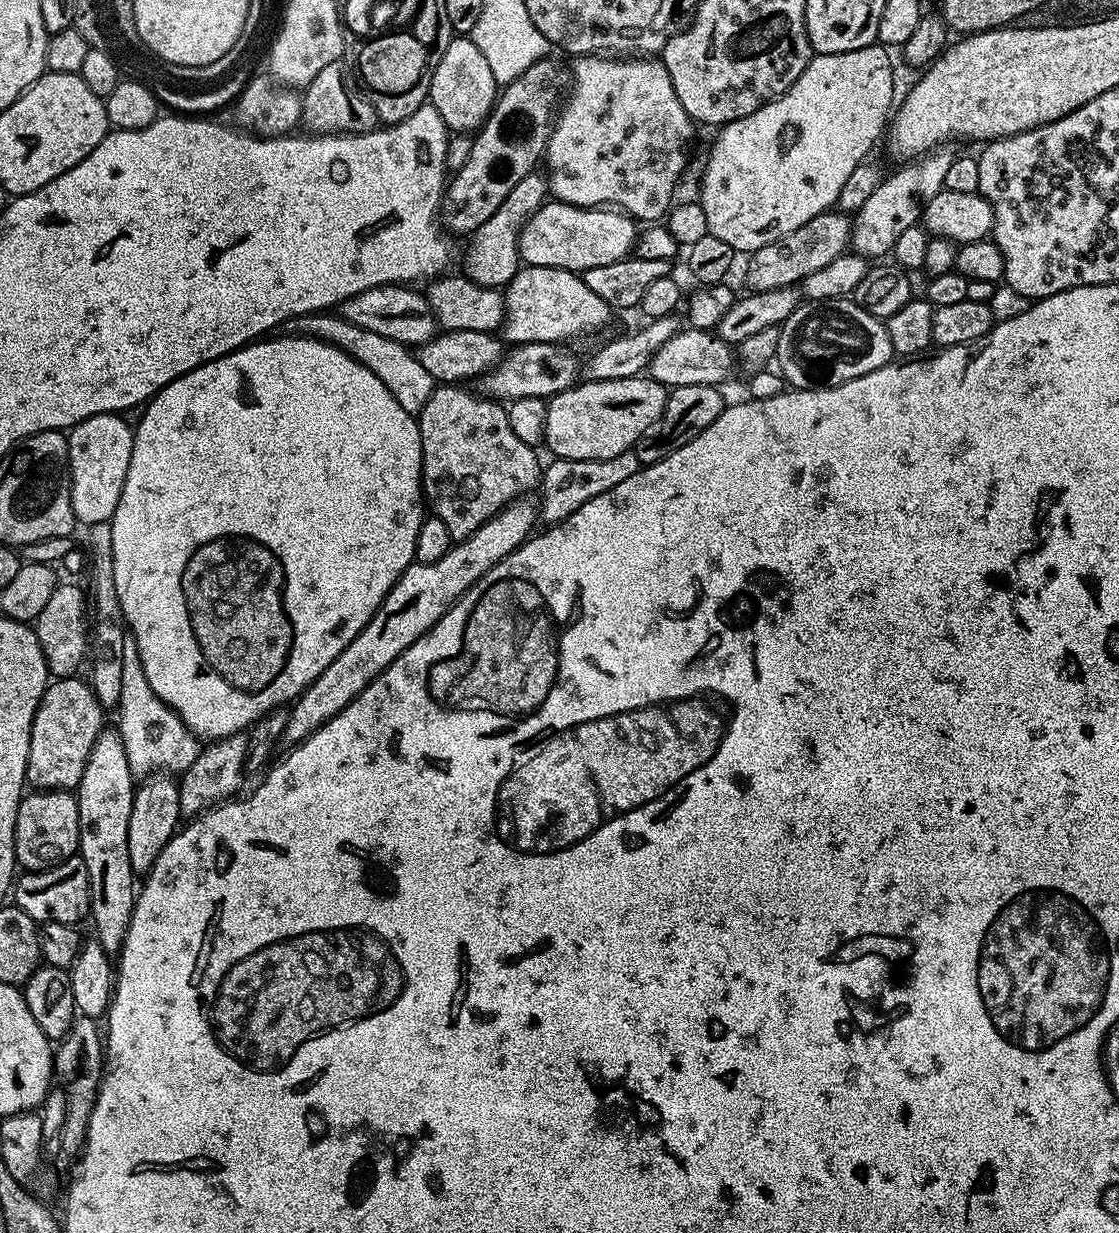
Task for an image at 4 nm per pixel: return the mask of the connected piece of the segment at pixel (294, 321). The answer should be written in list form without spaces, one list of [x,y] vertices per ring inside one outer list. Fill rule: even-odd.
[[[325,310],[313,312],[311,316],[294,316],[282,328],[289,336],[317,336],[362,362],[375,376],[382,378],[382,386],[386,386],[386,390],[390,390],[390,394],[398,398],[398,406],[402,406],[402,410],[407,412],[420,413],[438,387],[438,381],[432,377],[430,370],[426,370],[426,366],[422,366],[422,362],[418,362],[416,352],[409,345],[394,342],[394,338],[382,338],[382,334],[374,334],[374,330],[364,330],[342,315]]]

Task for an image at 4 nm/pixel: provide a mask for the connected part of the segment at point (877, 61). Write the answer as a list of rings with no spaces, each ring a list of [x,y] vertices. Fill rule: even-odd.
[[[875,43],[862,50],[850,50],[842,54],[813,55],[806,70],[802,70],[800,77],[777,100],[763,104],[758,110],[754,110],[754,114],[750,114],[746,118],[738,118],[719,129],[720,137],[717,138],[716,145],[713,146],[712,153],[708,156],[704,177],[700,180],[700,196],[698,195],[698,203],[702,206],[702,210],[706,210],[708,235],[722,238],[722,242],[726,242],[726,246],[730,246],[738,254],[751,254],[762,246],[782,238],[782,234],[790,234],[790,230],[798,230],[798,226],[806,226],[806,222],[810,222],[810,218],[829,211],[839,201],[842,186],[846,186],[846,178],[850,178],[850,174],[854,174],[854,166],[863,164],[869,159],[868,151],[875,146],[876,139],[883,132],[885,135],[890,124],[890,117],[894,112],[894,101],[897,99],[896,84],[892,81],[892,60],[888,57],[888,52],[887,47]]]

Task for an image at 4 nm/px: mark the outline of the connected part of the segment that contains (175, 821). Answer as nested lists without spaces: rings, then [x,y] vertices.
[[[149,774],[135,785],[130,810],[130,830],[126,830],[126,846],[130,850],[133,873],[146,874],[154,866],[166,842],[175,836],[182,824],[180,785],[171,775]]]

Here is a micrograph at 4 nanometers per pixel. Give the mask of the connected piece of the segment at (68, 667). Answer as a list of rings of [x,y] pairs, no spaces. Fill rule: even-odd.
[[[57,583],[54,594],[46,601],[46,607],[42,609],[42,614],[38,614],[34,621],[38,646],[42,646],[44,661],[49,673],[53,677],[63,678],[66,676],[76,676],[79,673],[80,663],[85,663],[90,652],[90,600],[76,584]]]

